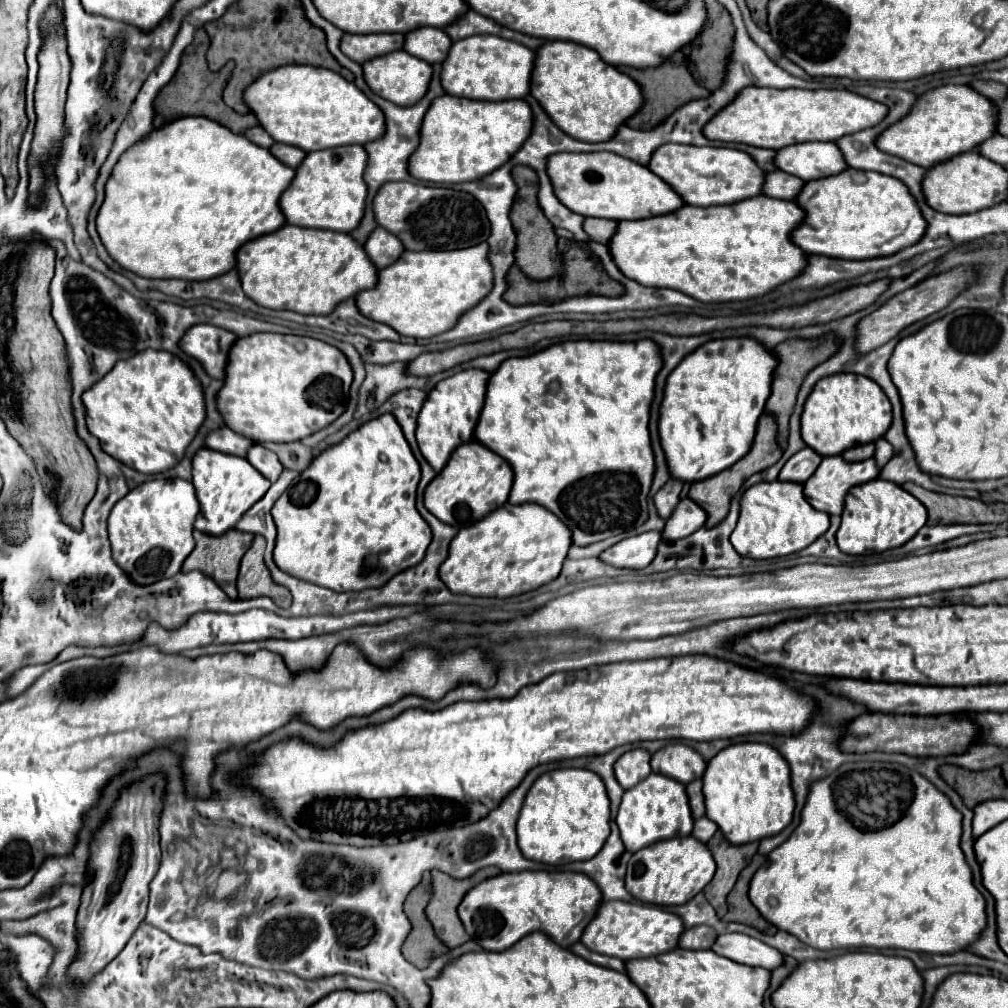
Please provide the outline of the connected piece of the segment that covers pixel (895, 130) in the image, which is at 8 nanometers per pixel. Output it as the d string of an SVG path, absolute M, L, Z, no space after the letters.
M945 85L921 95L911 113L877 139L877 147L919 167L935 167L961 153L975 151L997 133L997 105L967 85Z

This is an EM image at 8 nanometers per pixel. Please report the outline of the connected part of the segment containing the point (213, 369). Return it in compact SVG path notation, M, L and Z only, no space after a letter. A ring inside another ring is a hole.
M193 325L179 341L179 349L197 359L211 379L223 379L229 347L237 337L215 325ZM223 337L223 345L221 345Z

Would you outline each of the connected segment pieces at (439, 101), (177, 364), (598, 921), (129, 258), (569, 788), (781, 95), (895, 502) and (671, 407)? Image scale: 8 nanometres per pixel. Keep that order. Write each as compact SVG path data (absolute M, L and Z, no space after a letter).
M437 97L421 125L421 143L409 159L409 173L429 183L467 183L483 179L505 165L525 143L533 129L527 101L471 101L463 97Z
M155 349L117 361L81 399L87 411L87 429L99 439L101 449L145 475L177 465L205 419L203 389L193 371L179 357Z
M603 901L595 919L585 927L581 943L595 953L631 961L631 959L655 957L655 955L673 951L683 931L685 927L681 919L665 909L659 909L653 905L641 905L641 903Z
M181 117L181 119L165 125L163 129L155 129L147 139L133 145L127 153L121 155L119 163L113 169L113 175L109 177L109 181L105 185L107 195L105 195L105 203L101 205L99 215L97 215L97 231L101 233L101 241L103 241L105 249L109 251L109 255L121 267L125 267L141 277L149 277L149 279L171 279L171 277L175 277L175 279L213 279L213 275L225 275L225 271L235 269L235 261L237 261L235 253L243 243L249 243L265 233L273 233L285 225L285 215L279 209L279 197L285 193L285 189L291 185L293 179L295 179L295 169L281 163L269 149L251 143L245 135L237 135L237 133L229 131L227 127L223 127L221 123L211 121L207 117Z
M555 769L541 775L529 789L517 819L521 853L545 865L567 865L593 859L609 837L609 797L605 783L589 769Z
M745 87L729 107L719 111L705 127L705 137L711 141L745 143L753 147L779 151L783 147L807 141L837 141L853 131L875 127L885 119L887 105L839 89L765 89Z
M873 479L869 483L853 487L845 497L843 521L837 531L837 545L847 555L887 551L893 547L901 547L909 539L913 539L915 533L925 525L925 521L927 511L913 495L891 481Z
M715 339L689 353L669 375L665 395L659 407L659 439L667 459L671 477L695 483L709 479L731 465L735 465L749 449L755 437L755 425L763 413L765 401L771 393L771 375L777 359L769 355L763 345L753 339Z

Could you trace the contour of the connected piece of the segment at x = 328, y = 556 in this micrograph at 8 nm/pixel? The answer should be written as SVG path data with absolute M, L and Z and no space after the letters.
M381 415L361 425L339 445L317 455L273 505L271 515L277 527L273 559L277 567L301 581L343 593L381 587L393 575L417 565L431 543L431 529L415 509L419 477L419 463L393 415Z

